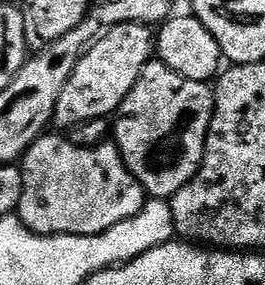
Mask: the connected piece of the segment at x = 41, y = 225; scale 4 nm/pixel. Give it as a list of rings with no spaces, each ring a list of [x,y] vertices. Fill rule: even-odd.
[[[41,136],[25,152],[22,172],[22,200],[18,216],[35,234],[101,234],[122,220],[130,220],[145,204],[140,182],[128,171],[115,141],[82,148],[67,137]]]

